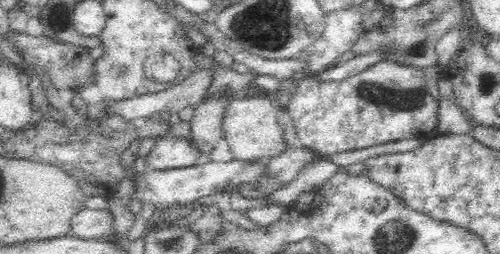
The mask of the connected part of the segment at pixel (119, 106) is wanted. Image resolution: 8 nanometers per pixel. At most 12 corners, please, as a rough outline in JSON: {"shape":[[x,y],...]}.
{"shape":[[211,69],[191,73],[165,91],[109,101],[107,115],[137,123],[177,115],[205,97]]}

